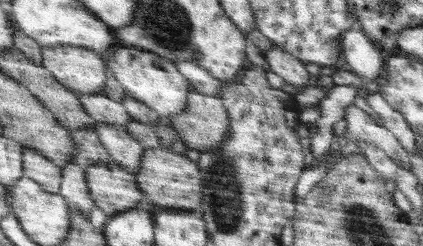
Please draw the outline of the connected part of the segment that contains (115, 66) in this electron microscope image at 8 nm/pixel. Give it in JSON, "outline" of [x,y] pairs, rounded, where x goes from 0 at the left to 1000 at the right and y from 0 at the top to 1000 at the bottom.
{"outline":[[[314,187],[279,191],[260,207],[251,232],[255,232],[255,276],[265,285],[267,313],[293,354],[303,394],[343,419],[381,472],[416,467],[440,443],[454,350],[407,248]]]}

